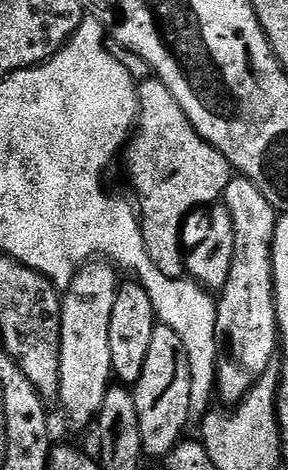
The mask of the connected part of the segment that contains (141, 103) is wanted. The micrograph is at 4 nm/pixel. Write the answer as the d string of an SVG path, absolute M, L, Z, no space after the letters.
M151 75L148 76L148 81L139 81L137 85L137 120L133 126L133 132L125 146L125 157L127 153L127 177L131 180L131 189L135 192L134 200L137 202L137 213L142 227L142 239L143 246L147 254L150 257L150 261L154 263L159 271L167 278L173 278L180 280L185 273L185 253L181 251L181 227L183 220L186 219L187 213L194 211L198 205L207 205L211 207L216 204L222 198L225 187L233 176L233 170L231 165L225 159L225 155L221 155L217 150L214 149L211 144L204 139L200 133L193 127L193 123L189 123L189 119L185 115L185 111L181 111L181 103L177 103L177 99L173 99L173 91L169 91L169 87L165 87L165 83L159 80L158 77Z

